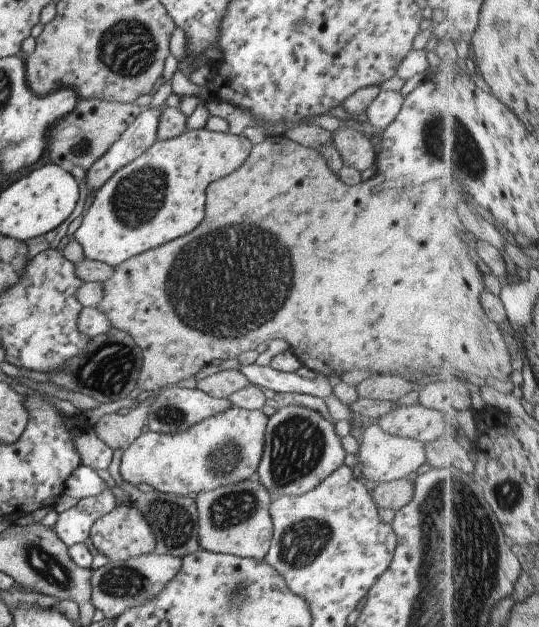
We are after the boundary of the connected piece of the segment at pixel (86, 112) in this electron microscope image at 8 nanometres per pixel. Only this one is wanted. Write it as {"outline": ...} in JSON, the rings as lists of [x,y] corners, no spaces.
{"outline":[[[78,100],[72,111],[48,127],[46,146],[51,163],[64,168],[78,165],[87,170],[122,135],[141,109],[134,103]]]}

